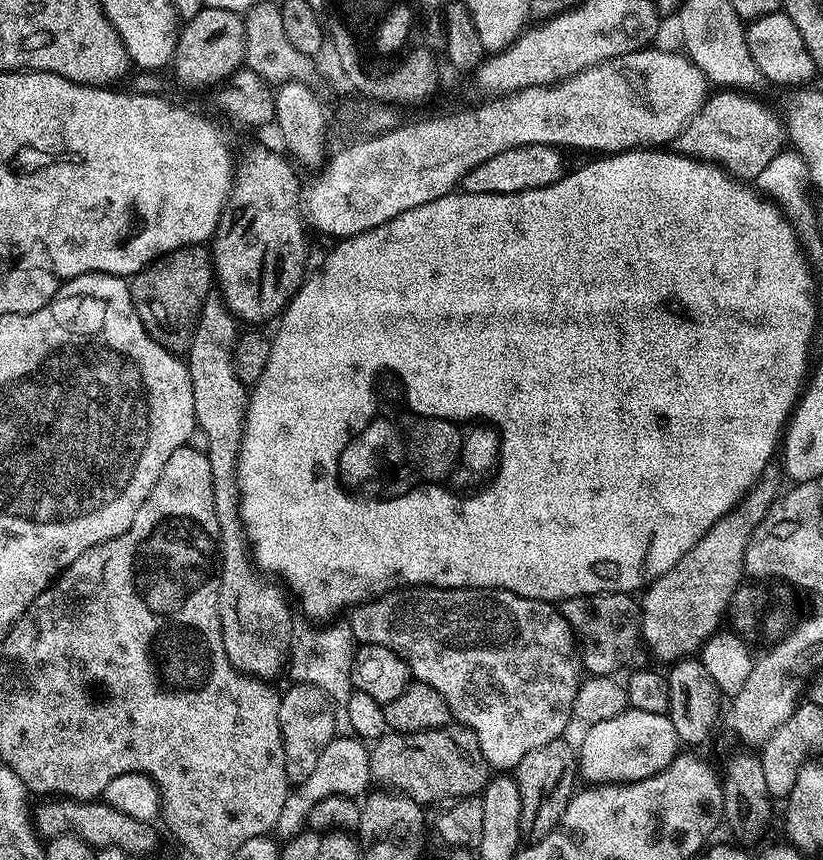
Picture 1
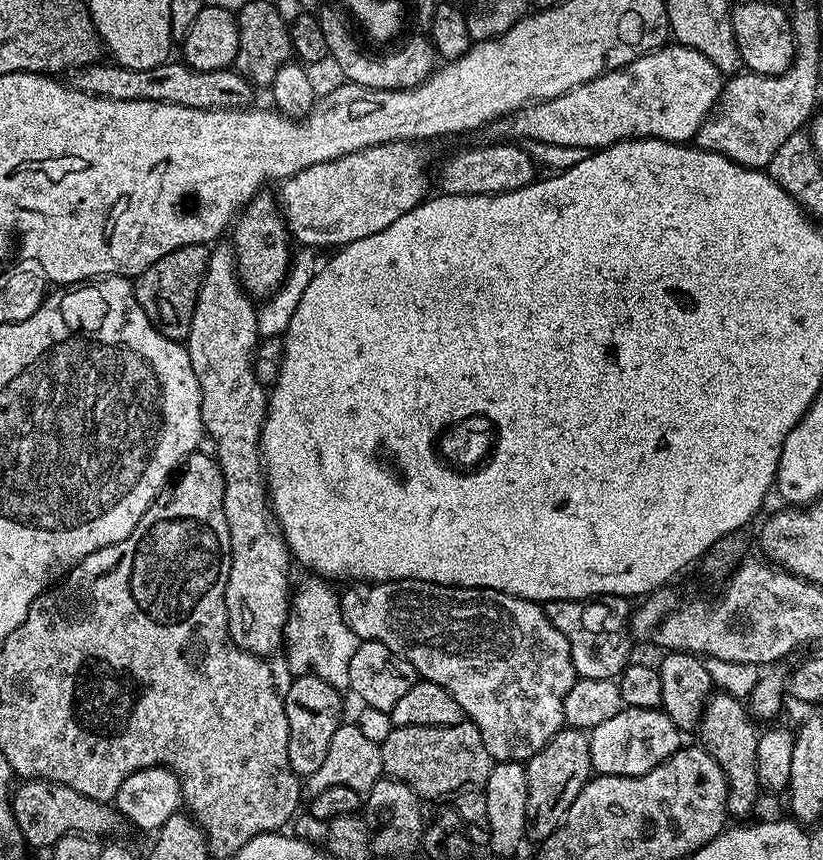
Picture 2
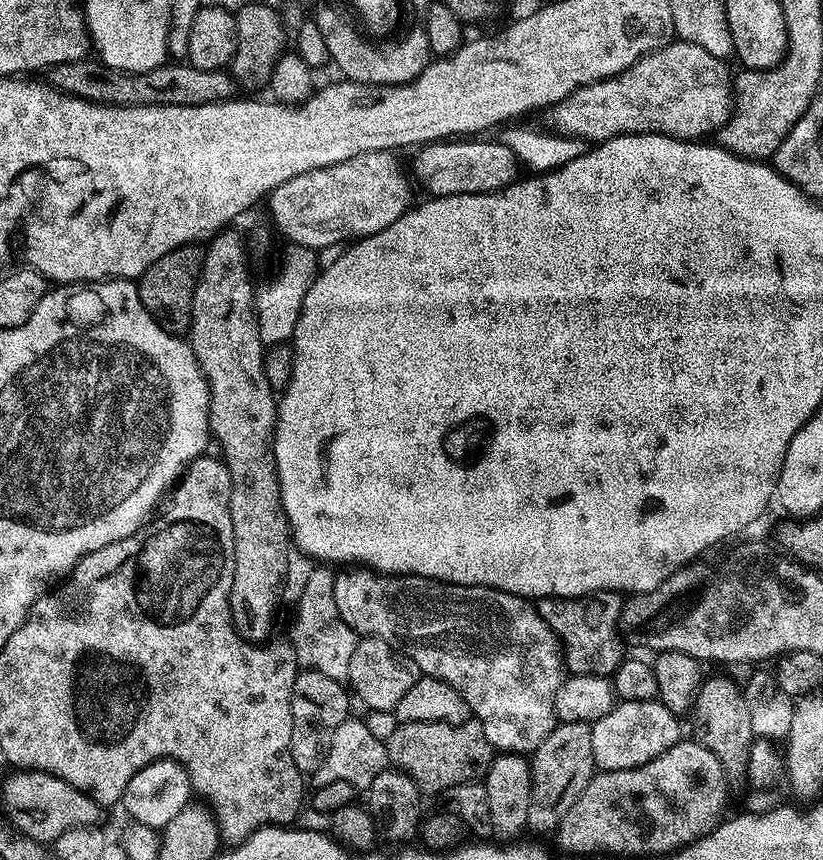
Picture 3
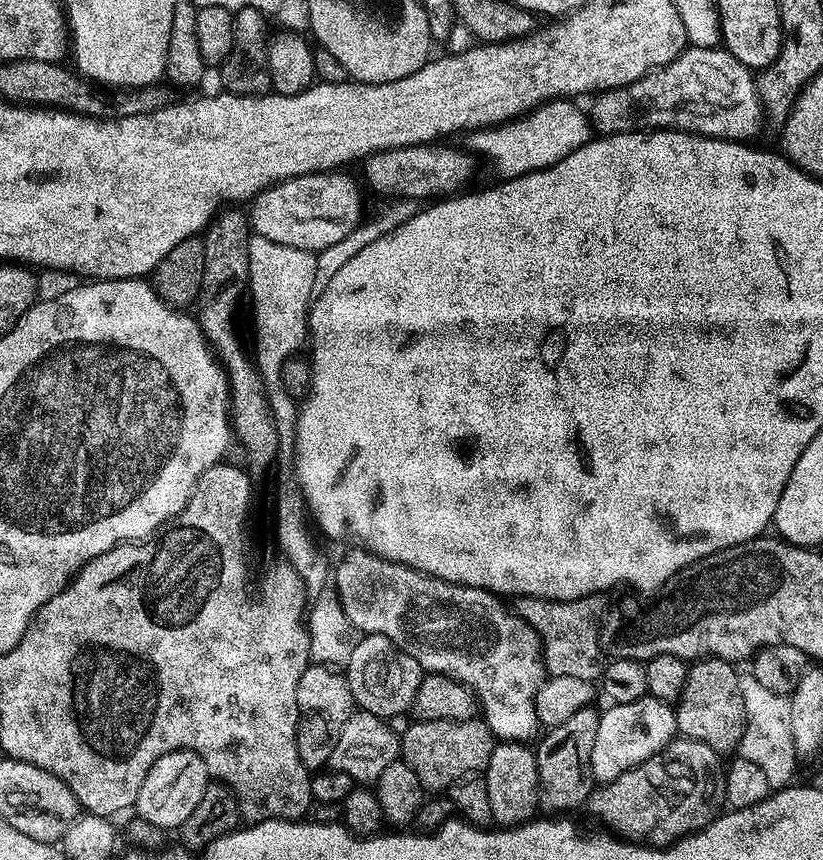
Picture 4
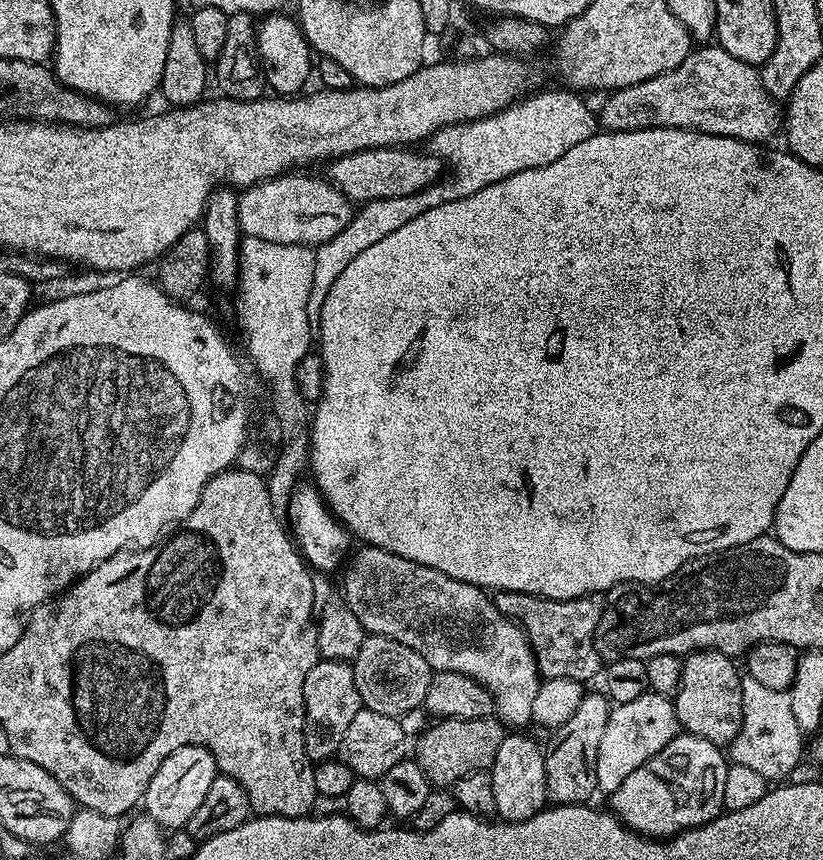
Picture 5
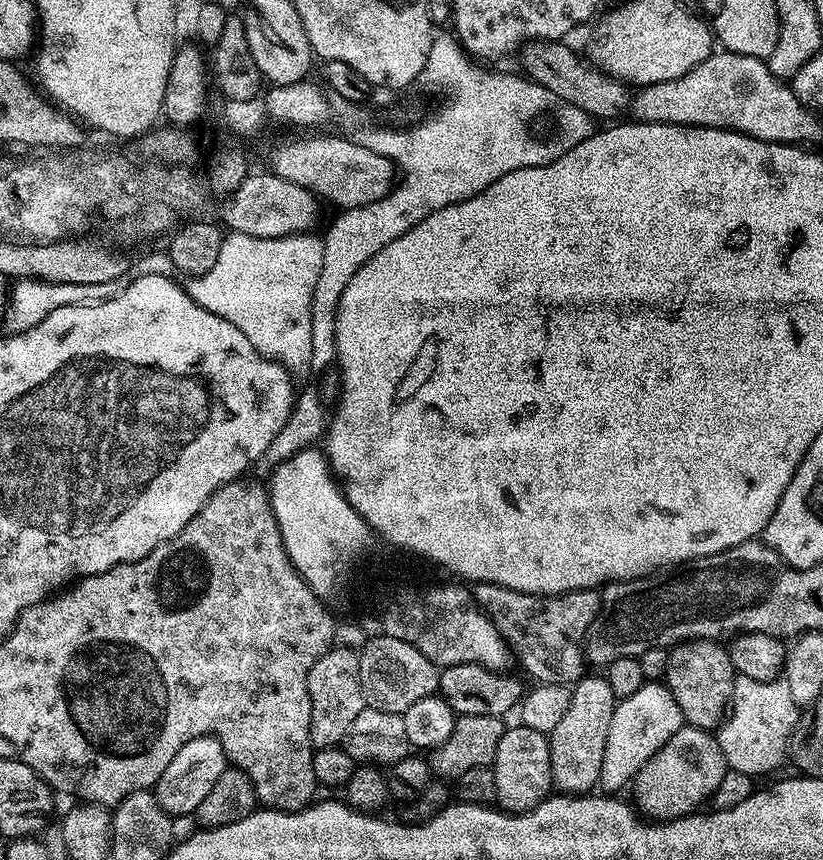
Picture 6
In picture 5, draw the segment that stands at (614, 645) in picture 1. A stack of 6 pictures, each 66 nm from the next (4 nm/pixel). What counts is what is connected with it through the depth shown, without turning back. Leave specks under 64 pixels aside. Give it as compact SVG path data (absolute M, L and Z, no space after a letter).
M496 592L494 596L498 610L503 616L508 616L516 621L524 633L528 635L528 641L532 643L532 649L536 655L536 665L541 677L553 680L554 678L570 678L581 682L589 682L601 675L602 661L596 649L596 627L602 618L605 597L579 596L573 600L551 600L545 596L531 596L525 592Z

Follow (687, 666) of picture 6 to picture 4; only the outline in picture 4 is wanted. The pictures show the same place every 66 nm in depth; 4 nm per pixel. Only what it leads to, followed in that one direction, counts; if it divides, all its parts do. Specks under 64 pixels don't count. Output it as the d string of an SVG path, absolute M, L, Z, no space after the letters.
M705 658L695 661L688 669L685 686L681 690L678 703L675 705L676 731L681 737L689 740L700 740L710 750L721 754L735 753L740 746L740 739L746 730L746 702L742 698L741 673L736 673L737 665L727 660Z

